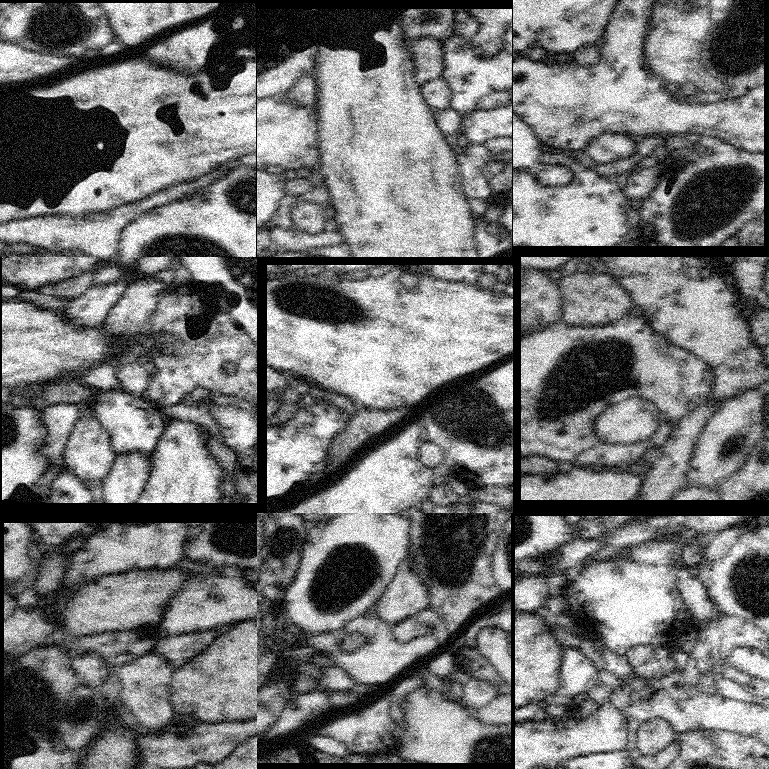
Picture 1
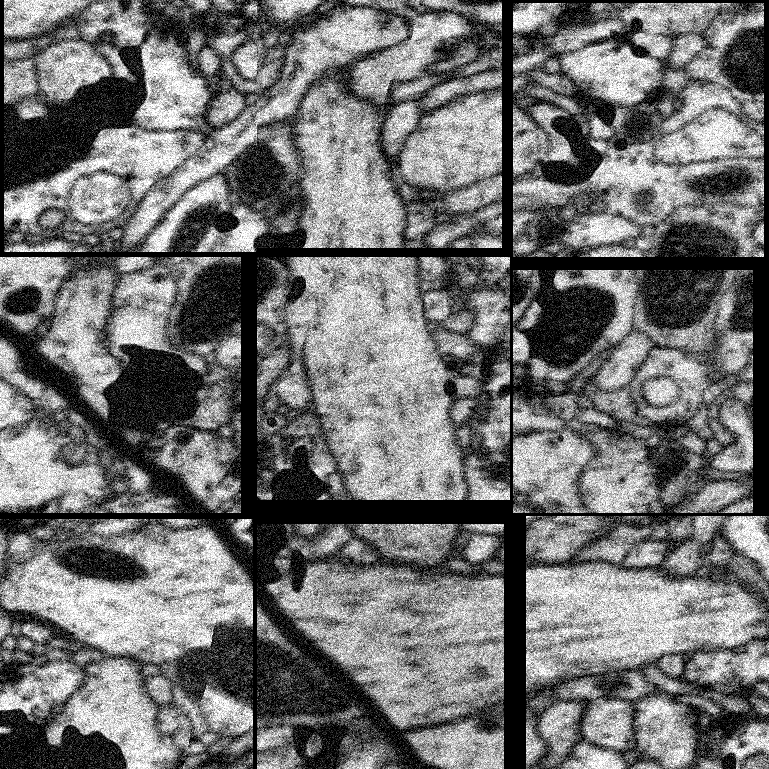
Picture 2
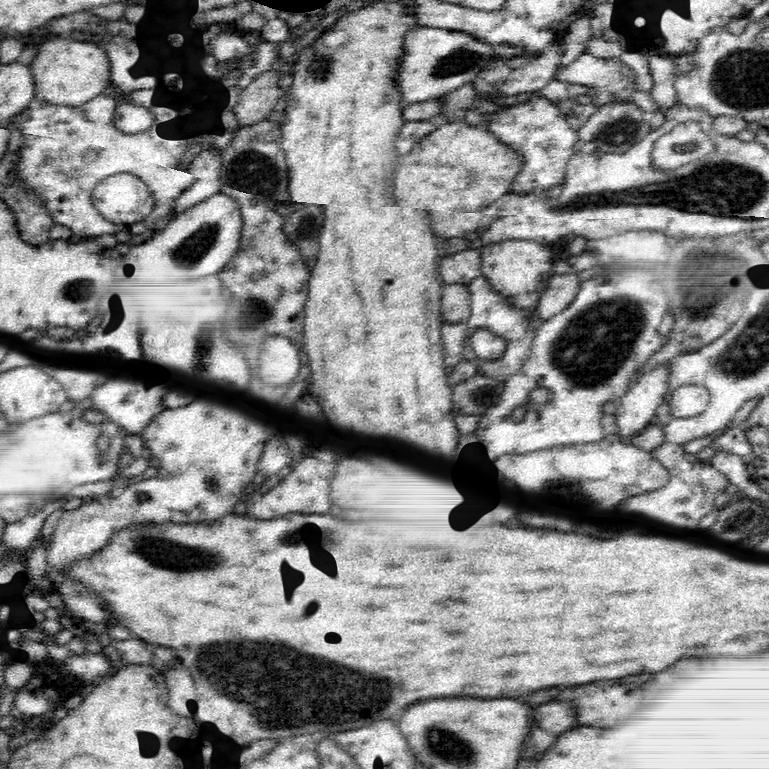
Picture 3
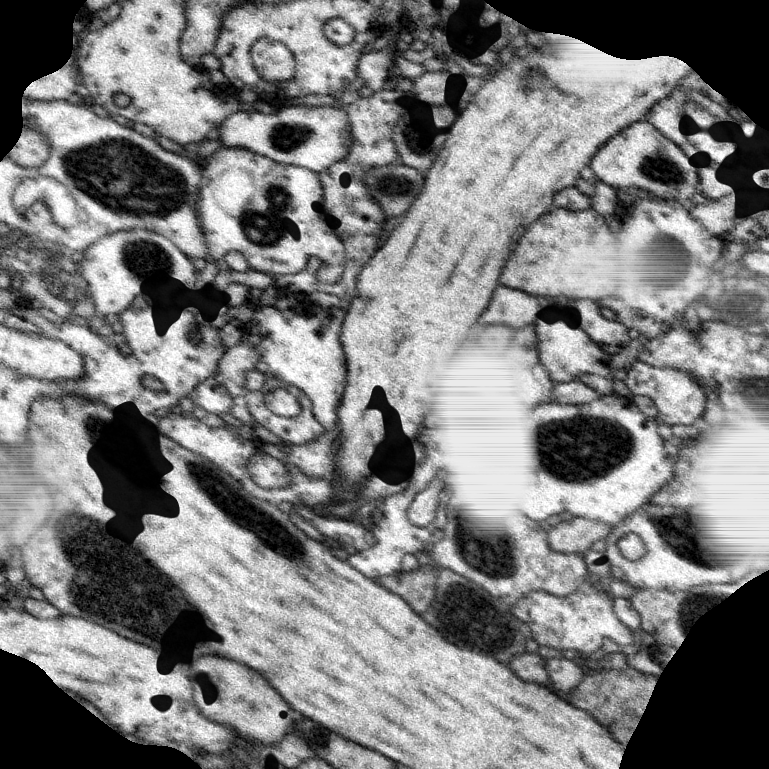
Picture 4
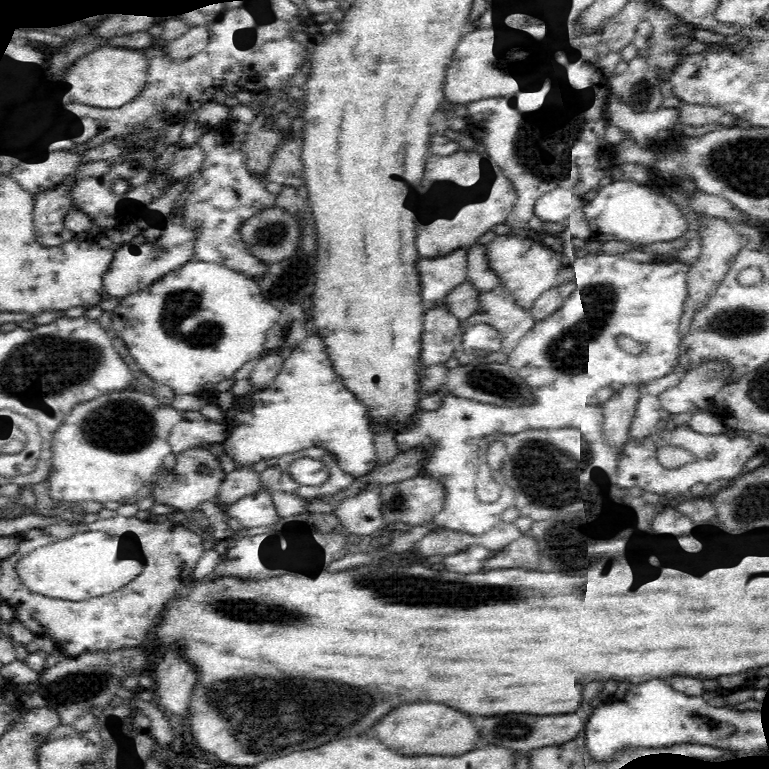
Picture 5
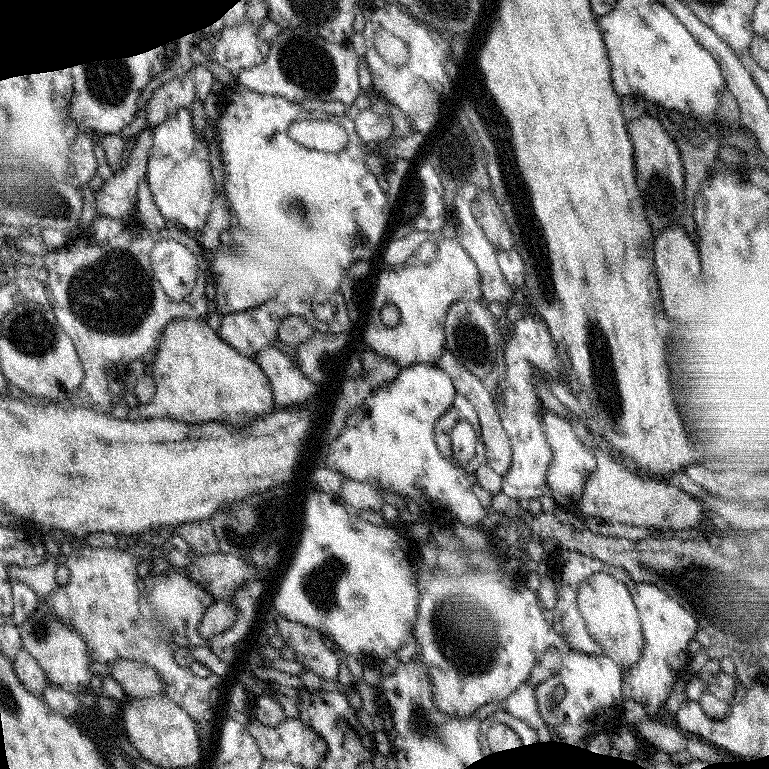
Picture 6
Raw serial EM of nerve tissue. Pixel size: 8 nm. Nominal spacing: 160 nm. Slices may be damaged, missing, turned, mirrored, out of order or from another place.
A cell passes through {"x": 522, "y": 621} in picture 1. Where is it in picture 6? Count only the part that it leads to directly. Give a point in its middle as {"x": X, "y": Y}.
{"x": 198, "y": 377}

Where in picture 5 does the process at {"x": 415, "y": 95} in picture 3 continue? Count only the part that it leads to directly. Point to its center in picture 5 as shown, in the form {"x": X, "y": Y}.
{"x": 488, "y": 63}

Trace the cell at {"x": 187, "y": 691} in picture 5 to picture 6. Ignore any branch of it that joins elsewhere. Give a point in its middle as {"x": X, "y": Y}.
{"x": 612, "y": 491}

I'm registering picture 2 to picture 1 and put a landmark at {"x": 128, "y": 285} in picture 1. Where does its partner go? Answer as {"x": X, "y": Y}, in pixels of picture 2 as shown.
{"x": 655, "y": 558}

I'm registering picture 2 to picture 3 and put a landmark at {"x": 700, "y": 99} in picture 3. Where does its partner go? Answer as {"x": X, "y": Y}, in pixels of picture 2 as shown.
{"x": 713, "y": 89}

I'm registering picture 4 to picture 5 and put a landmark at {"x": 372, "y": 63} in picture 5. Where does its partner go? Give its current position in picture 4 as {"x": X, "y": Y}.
{"x": 559, "y": 97}

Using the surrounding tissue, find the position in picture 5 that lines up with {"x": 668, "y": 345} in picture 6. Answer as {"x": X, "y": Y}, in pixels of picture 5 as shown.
{"x": 348, "y": 693}

